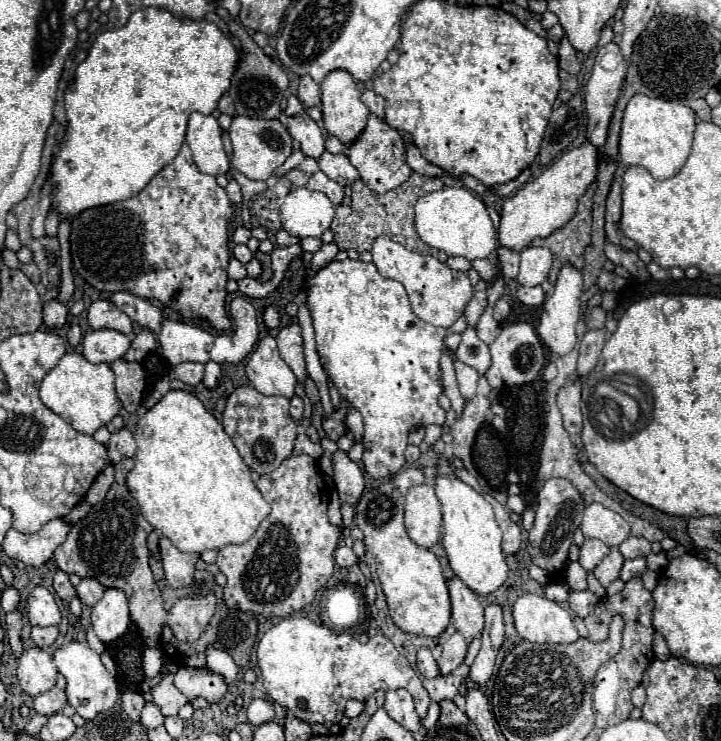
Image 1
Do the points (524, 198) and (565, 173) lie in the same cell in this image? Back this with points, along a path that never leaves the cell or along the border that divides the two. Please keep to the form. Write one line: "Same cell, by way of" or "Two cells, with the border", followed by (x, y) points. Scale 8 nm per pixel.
Same cell, by way of (534, 198)

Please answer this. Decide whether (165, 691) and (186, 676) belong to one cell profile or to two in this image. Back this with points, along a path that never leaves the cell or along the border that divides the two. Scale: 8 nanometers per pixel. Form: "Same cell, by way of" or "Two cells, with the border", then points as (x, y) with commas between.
Two cells, with the border (174, 672), (174, 684), (177, 686), (177, 689), (179, 689), (179, 691), (181, 691), (181, 693), (183, 693), (185, 697), (187, 697), (188, 702)

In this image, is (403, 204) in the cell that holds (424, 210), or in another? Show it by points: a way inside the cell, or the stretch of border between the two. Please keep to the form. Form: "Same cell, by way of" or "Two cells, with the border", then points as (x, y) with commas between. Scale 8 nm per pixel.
Two cells, with the border (438, 250), (429, 247), (424, 241), (421, 241), (415, 229), (414, 208), (415, 203), (423, 195), (443, 189), (448, 184)

